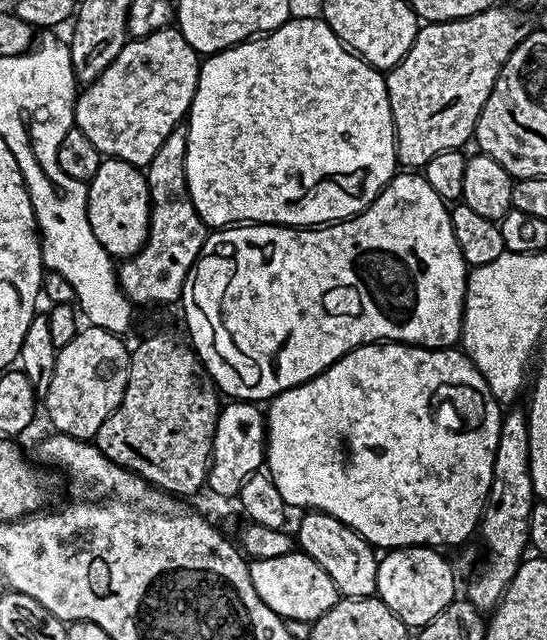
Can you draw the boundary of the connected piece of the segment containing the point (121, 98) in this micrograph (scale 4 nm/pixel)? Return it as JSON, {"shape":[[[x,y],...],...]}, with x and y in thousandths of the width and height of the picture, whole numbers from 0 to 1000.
{"shape":[[[311,42],[293,45],[267,58],[230,64],[225,80],[210,86],[203,105],[188,117],[174,122],[165,133],[154,134],[141,147],[141,161],[133,167],[137,198],[174,223],[174,230],[194,247],[208,252],[230,252],[252,261],[271,261],[283,248],[283,236],[298,230],[298,217],[313,211],[322,195],[340,188],[364,123],[364,86],[335,61],[329,45]]]}

